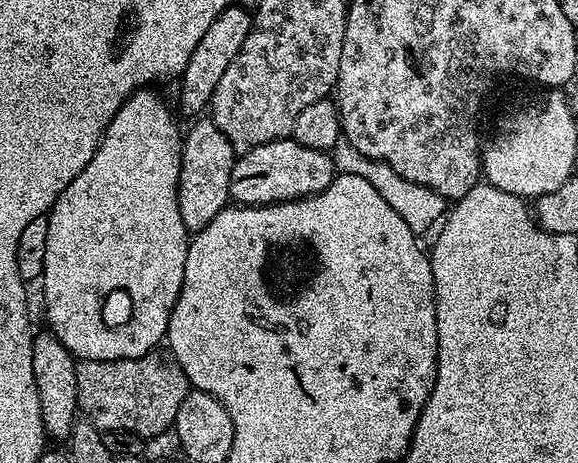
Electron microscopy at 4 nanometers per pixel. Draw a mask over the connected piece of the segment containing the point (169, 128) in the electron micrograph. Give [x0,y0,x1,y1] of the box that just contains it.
[40,88,191,362]

